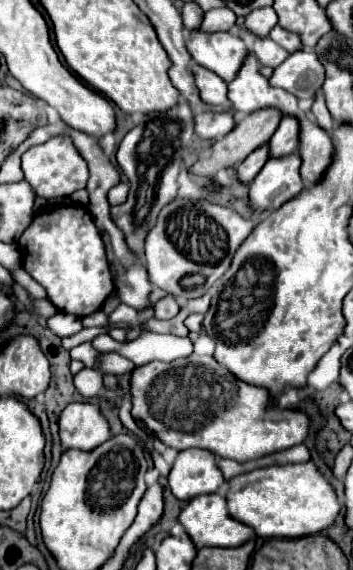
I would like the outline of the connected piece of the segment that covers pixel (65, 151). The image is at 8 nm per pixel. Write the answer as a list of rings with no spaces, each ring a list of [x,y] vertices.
[[[68,134],[54,136],[52,140],[24,152],[22,154],[22,170],[24,170],[26,180],[34,188],[36,196],[46,198],[46,200],[66,198],[72,192],[76,192],[80,188],[86,188],[86,182],[88,182],[86,160],[80,156],[80,152],[76,150],[76,146],[74,146],[74,142]]]

